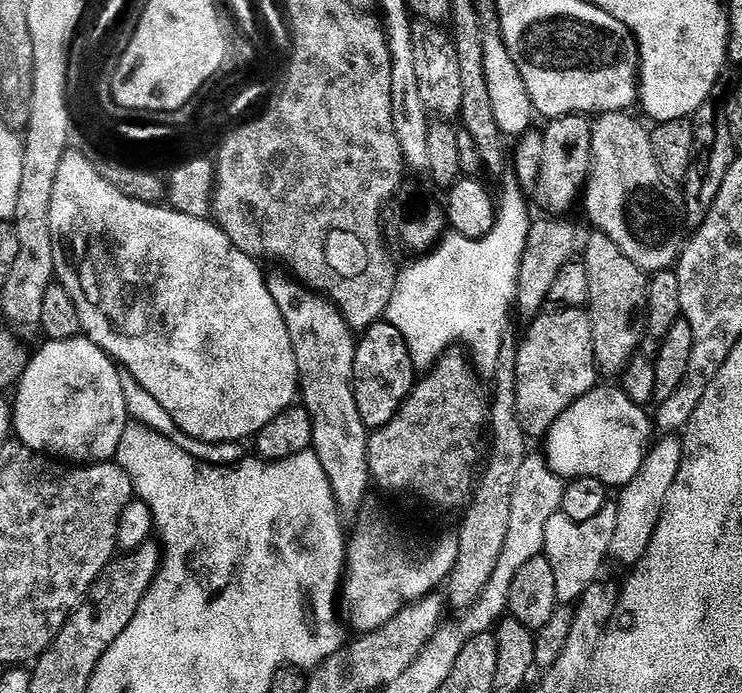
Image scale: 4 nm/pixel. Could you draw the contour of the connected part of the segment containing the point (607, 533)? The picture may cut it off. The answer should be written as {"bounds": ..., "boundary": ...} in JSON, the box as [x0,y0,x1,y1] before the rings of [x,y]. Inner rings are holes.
{"bounds":[543,502,618,605],"boundary":[[[614,502],[602,506],[602,514],[590,518],[590,522],[570,522],[570,518],[559,514],[546,522],[543,555],[547,556],[550,566],[554,566],[554,583],[561,605],[575,605],[584,591],[601,579],[600,571],[604,560],[609,559],[610,542],[617,526],[618,506]]]}

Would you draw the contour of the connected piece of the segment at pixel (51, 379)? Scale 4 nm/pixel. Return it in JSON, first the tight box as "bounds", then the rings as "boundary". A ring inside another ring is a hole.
{"bounds":[11,334,130,466],"boundary":[[[83,334],[73,340],[44,342],[37,352],[31,353],[28,369],[14,392],[16,400],[11,411],[15,439],[30,450],[76,466],[111,461],[118,450],[118,442],[122,442],[122,434],[130,426],[120,374],[116,361]]]}

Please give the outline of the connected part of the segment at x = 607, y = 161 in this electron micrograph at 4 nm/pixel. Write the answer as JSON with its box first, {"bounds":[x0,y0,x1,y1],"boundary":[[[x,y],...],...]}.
{"bounds":[582,111,686,274],"boundary":[[[627,111],[606,112],[595,117],[592,125],[592,170],[582,193],[584,208],[592,219],[591,227],[606,234],[634,266],[643,268],[649,274],[671,269],[679,261],[686,243],[686,217],[684,215],[684,194],[681,185],[662,174],[658,158],[654,158],[654,146],[649,129],[643,128]]]}

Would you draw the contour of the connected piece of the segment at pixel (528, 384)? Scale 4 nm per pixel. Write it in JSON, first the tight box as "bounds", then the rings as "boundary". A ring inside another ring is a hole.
{"bounds":[516,308,597,437],"boundary":[[[584,308],[548,310],[535,317],[516,350],[518,418],[529,437],[547,437],[564,411],[597,387],[592,320]]]}

